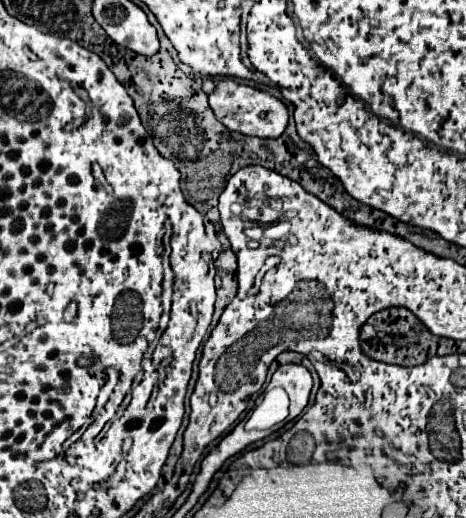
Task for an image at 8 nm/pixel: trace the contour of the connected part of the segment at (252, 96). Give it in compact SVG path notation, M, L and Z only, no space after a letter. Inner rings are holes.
M221 80L215 84L213 92L209 94L209 104L217 116L219 122L223 122L229 130L247 134L247 136L259 136L259 138L279 138L289 122L287 106L273 98L269 92L239 84L235 80Z

